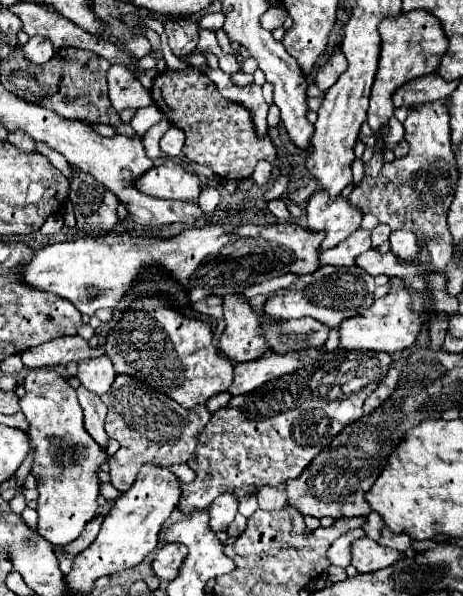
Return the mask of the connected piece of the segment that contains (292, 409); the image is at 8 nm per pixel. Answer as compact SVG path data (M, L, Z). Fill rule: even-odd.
M334 349L330 353L326 351L322 361L314 361L314 365L298 369L298 373L268 381L248 395L232 397L228 407L216 411L200 433L194 457L188 461L198 477L192 483L180 483L180 509L186 515L196 509L208 509L212 501L226 491L240 499L258 493L264 485L284 489L286 481L300 477L302 469L306 469L346 425L362 417L362 403L382 383L390 363L388 353ZM314 371L324 371L324 377L316 375L316 393L310 389ZM294 381L300 387L296 401Z

